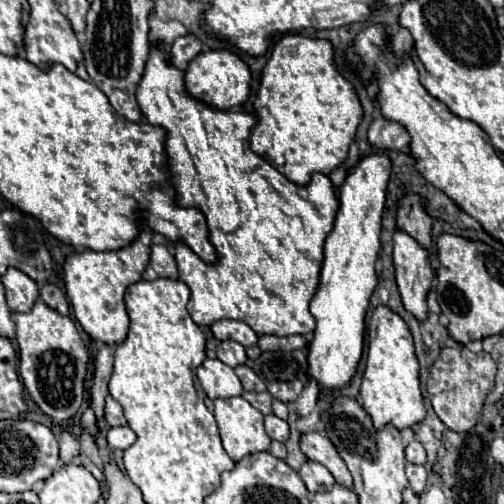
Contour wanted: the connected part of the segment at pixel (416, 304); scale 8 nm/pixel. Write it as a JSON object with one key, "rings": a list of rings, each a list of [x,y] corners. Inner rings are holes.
{"rings":[[[400,229],[394,233],[394,269],[398,291],[406,311],[410,311],[418,321],[426,321],[426,297],[434,279],[430,253]]]}

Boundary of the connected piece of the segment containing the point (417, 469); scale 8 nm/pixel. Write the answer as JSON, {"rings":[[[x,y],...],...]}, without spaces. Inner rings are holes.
{"rings":[[[408,463],[406,465],[406,475],[408,475],[408,481],[410,481],[410,487],[416,495],[420,495],[424,489],[426,489],[426,479],[428,479],[428,473],[422,465],[412,465]]]}

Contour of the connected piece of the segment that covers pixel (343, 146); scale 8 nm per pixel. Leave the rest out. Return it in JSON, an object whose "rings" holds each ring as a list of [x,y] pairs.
{"rings":[[[298,33],[284,35],[276,43],[272,57],[262,71],[254,109],[258,115],[258,123],[252,129],[250,137],[252,151],[268,159],[296,185],[306,185],[310,181],[310,175],[316,171],[328,175],[334,167],[342,165],[346,161],[348,147],[356,135],[358,123],[364,117],[364,109],[354,91],[354,85],[338,71],[338,65],[334,63],[334,45],[328,39],[312,39]]]}

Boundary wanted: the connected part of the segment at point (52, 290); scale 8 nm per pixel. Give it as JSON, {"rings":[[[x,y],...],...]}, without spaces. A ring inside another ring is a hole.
{"rings":[[[44,285],[40,289],[40,299],[54,311],[58,311],[60,315],[68,315],[68,301],[66,301],[66,295],[56,287],[56,285]]]}

